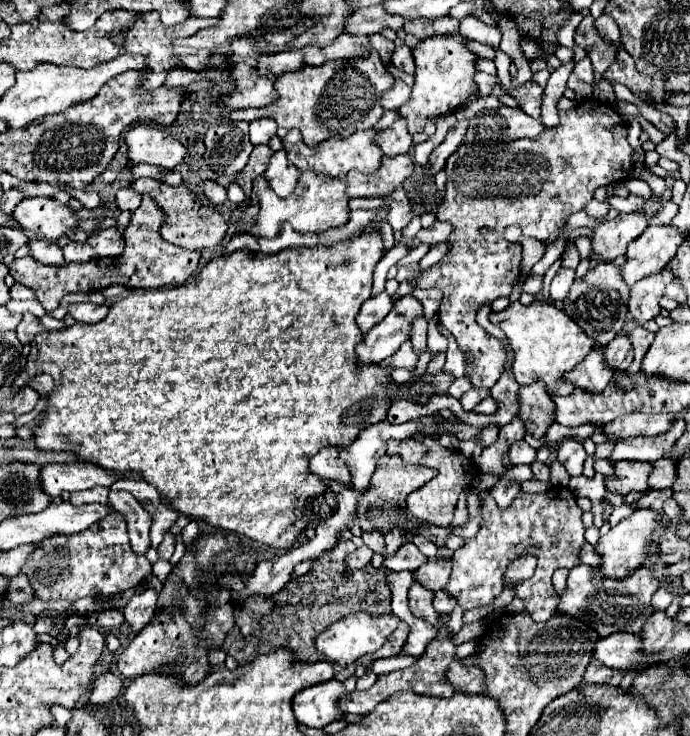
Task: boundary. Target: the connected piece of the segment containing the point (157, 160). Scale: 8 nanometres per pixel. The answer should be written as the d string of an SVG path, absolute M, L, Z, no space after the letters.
M136 124L126 132L126 148L130 164L154 164L166 170L176 168L184 156L186 148L174 140L170 134L160 132L152 124Z

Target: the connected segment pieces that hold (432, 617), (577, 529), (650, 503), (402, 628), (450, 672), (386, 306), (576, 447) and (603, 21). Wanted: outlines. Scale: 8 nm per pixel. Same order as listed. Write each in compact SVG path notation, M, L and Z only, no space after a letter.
M414 582L412 588L408 590L408 600L410 600L412 614L426 620L426 622L436 624L440 620L440 614L434 610L432 598L434 598L434 592L426 590L424 586L418 586L418 582Z
M548 490L542 494L524 494L518 492L516 498L512 500L512 504L508 508L500 508L494 498L490 496L490 492L480 492L480 504L482 504L482 524L480 530L474 538L466 540L464 546L460 546L458 550L452 552L452 574L450 580L446 584L446 592L458 600L460 606L464 606L466 610L470 608L478 608L478 606L486 606L490 604L500 592L502 592L502 576L508 568L508 564L524 554L534 554L538 558L538 566L536 572L530 580L524 580L516 586L516 596L524 602L526 612L534 618L534 620L550 620L554 616L554 606L558 604L558 596L556 590L552 586L552 574L556 568L574 568L580 560L578 560L578 550L584 544L584 526L582 526L582 510L576 504L574 496L568 490Z
M648 490L638 500L638 508L652 508L658 512L662 508L662 504L666 502L666 498L672 498L672 490Z
M402 622L402 624L396 628L396 632L386 640L386 644L382 646L382 650L370 654L370 656L364 660L364 664L370 664L370 662L376 660L376 658L398 656L398 654L402 652L402 646L404 646L404 642L406 642L406 636L408 636L408 634L406 634L406 622Z
M454 660L446 670L446 678L458 694L480 694L486 688L484 672L478 666L466 666L468 662L474 660Z
M384 290L378 294L376 298L370 298L362 304L358 316L356 316L356 324L362 330L362 334L366 334L372 326L376 326L390 310L393 308L391 296Z
M564 438L562 444L558 446L558 462L566 468L570 476L580 476L582 474L582 464L586 460L586 452L578 440Z
M602 14L600 18L596 18L596 32L602 34L602 36L606 36L608 42L614 42L616 48L622 44L622 42L620 42L620 28L618 28L616 22L614 22L610 16L606 16L606 14Z

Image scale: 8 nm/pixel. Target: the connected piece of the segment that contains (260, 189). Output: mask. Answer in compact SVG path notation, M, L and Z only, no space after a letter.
M304 172L294 194L290 194L290 198L278 198L274 194L274 190L270 190L266 178L256 178L254 180L254 190L252 190L252 198L260 202L260 212L258 212L258 224L250 228L252 236L258 238L276 238L278 236L278 228L282 222L290 222L292 228L296 232L324 232L328 228L334 226L344 226L348 222L348 194L346 194L346 186L348 182L342 178L332 178L332 176L318 176L318 174L310 174Z

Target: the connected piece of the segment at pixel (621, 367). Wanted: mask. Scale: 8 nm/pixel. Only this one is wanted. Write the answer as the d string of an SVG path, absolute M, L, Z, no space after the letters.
M626 322L624 332L618 334L608 346L606 346L606 354L604 354L604 364L614 370L614 372L624 372L632 360L634 360L634 352L632 352L632 344L628 342L628 332L634 330L634 322Z

